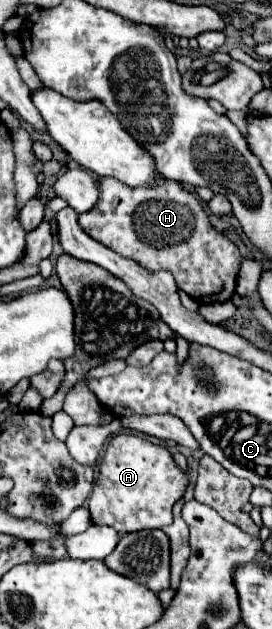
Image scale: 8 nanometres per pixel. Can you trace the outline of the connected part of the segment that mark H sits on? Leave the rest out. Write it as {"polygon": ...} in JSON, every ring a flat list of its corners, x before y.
{"polygon":[[164,176,154,178,152,186,130,188,114,178,98,180,100,198,90,212,78,214,82,230,94,240,112,248,120,256,136,260,148,270,168,270,178,288,200,304,226,302,234,296,236,274,240,268,238,248,218,234,200,204,200,200,182,190,178,182]]}

